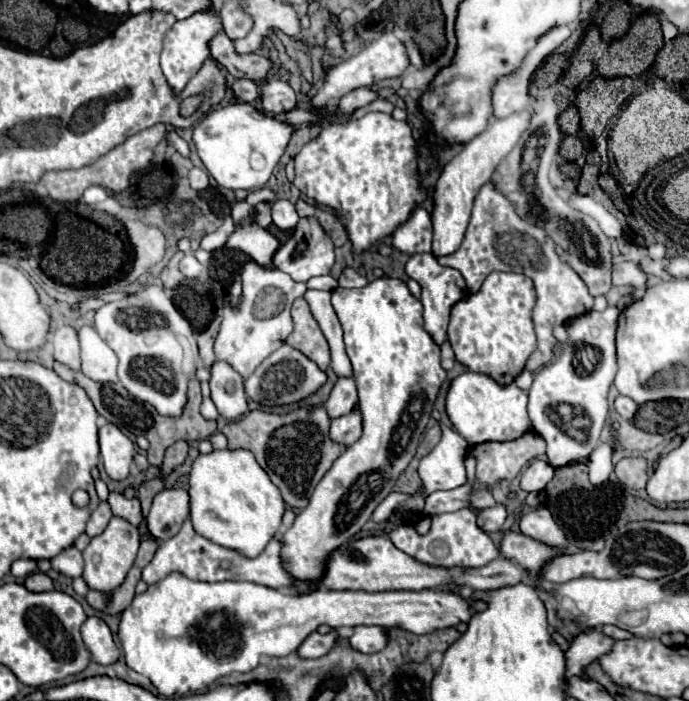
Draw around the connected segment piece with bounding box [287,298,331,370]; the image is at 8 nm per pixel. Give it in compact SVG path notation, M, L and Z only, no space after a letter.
M305 298L295 300L293 320L295 320L295 328L293 328L293 334L287 338L287 344L297 348L299 352L303 352L307 358L311 358L315 364L319 364L319 368L325 370L331 360L327 340L325 340L319 324L315 322Z

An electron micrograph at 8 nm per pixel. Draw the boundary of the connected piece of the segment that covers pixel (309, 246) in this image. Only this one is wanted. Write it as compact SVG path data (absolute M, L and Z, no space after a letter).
M315 218L299 220L299 224L295 228L295 234L283 246L279 246L279 250L273 254L273 266L277 270L289 274L295 282L307 282L313 276L329 274L333 262L335 262L333 244L331 244L331 240L327 238L327 234L323 232L323 228L319 226L319 222Z

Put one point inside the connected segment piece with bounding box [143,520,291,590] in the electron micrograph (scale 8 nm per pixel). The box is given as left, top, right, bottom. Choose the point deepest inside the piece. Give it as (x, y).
(188, 553)

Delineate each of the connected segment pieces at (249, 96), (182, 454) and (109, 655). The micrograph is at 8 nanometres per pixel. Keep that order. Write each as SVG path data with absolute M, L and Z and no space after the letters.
M239 78L231 84L231 90L235 94L235 98L239 98L241 102L253 102L259 98L259 88L253 80L245 80L245 78Z
M179 440L175 442L171 448L167 448L165 452L165 460L163 460L163 474L169 474L173 470L173 466L183 464L183 460L187 458L187 442Z
M97 616L87 618L81 628L81 636L83 636L83 642L85 642L93 662L97 662L101 666L109 666L119 660L119 656L121 656L119 648L113 642L109 626L101 618L97 618Z

